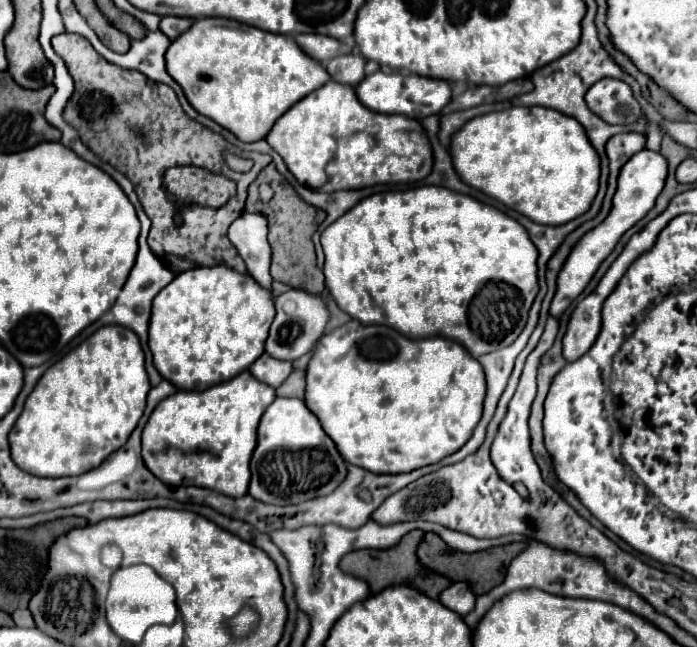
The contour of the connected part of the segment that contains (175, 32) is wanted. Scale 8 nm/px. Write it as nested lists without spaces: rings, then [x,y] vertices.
[[[164,16],[162,18],[162,22],[160,22],[160,30],[168,36],[168,38],[172,38],[172,40],[176,40],[184,30],[188,30],[190,26],[194,24],[194,20],[192,18],[180,18],[180,16]]]

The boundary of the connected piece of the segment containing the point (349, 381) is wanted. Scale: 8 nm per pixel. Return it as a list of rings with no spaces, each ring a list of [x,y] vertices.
[[[350,320],[348,324],[322,336],[322,340],[318,342],[318,350],[312,356],[308,370],[306,370],[306,398],[304,400],[306,400],[308,408],[318,416],[318,420],[320,420],[322,428],[328,432],[328,436],[336,442],[338,452],[344,456],[344,460],[348,464],[356,464],[356,466],[366,468],[376,474],[402,474],[402,472],[410,472],[410,470],[416,470],[416,468],[422,468],[428,464],[436,464],[442,458],[460,450],[468,442],[468,438],[472,436],[472,430],[478,426],[480,414],[484,410],[484,368],[480,368],[480,362],[476,358],[472,358],[468,354],[468,350],[464,350],[464,346],[460,346],[458,342],[452,342],[448,338],[432,336],[432,338],[412,340],[388,326],[364,326],[358,320]]]

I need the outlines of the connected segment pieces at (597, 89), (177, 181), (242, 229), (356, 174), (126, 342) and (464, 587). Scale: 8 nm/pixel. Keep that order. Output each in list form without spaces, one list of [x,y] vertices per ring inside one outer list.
[[[602,78],[586,92],[588,108],[608,124],[632,124],[640,116],[640,104],[624,80]]]
[[[198,166],[170,168],[164,176],[164,184],[168,194],[178,204],[198,204],[206,196],[204,204],[212,208],[226,204],[236,192],[236,186],[230,178]]]
[[[248,212],[236,218],[236,222],[232,222],[228,230],[228,238],[236,246],[242,260],[246,262],[248,274],[264,288],[270,290],[272,276],[268,268],[270,268],[272,250],[266,240],[266,234],[268,234],[266,218],[260,214],[248,214]]]
[[[326,82],[292,106],[266,136],[296,180],[316,192],[358,190],[374,184],[420,182],[432,172],[432,144],[418,120],[366,108],[352,86]]]
[[[104,326],[50,366],[28,396],[24,410],[10,430],[12,460],[34,476],[80,476],[100,466],[114,450],[122,448],[146,408],[150,380],[144,368],[140,340],[124,326]]]
[[[454,582],[450,588],[446,588],[438,598],[446,608],[458,612],[460,616],[466,616],[476,606],[476,596],[468,582]]]

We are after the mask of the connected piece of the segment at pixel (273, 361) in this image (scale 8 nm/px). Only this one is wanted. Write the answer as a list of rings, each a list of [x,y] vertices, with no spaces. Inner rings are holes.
[[[262,354],[250,366],[250,370],[260,382],[266,382],[266,384],[278,388],[288,378],[288,374],[292,372],[292,362],[280,362],[278,358],[272,358],[270,354]]]

